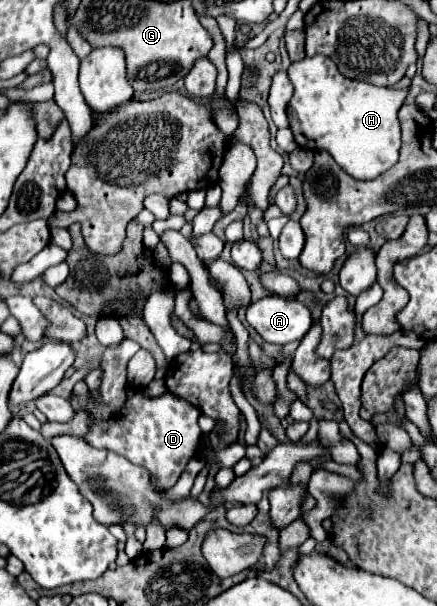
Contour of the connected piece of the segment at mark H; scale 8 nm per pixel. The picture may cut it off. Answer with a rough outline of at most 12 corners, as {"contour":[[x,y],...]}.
{"contour":[[327,56],[293,62],[287,116],[347,174],[397,162],[407,88],[349,80]]}

